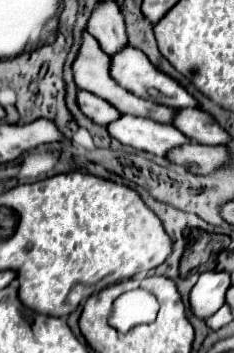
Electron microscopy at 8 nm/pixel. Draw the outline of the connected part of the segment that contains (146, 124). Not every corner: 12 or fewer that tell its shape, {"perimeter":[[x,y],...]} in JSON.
{"perimeter":[[123,115],[107,125],[119,143],[159,157],[189,143],[173,125]]}

